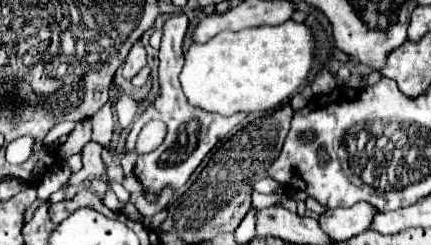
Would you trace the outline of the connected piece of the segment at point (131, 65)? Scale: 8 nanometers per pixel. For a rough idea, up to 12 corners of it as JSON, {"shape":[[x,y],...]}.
{"shape":[[142,42],[126,56],[122,74],[132,80],[146,66],[146,50]]}

